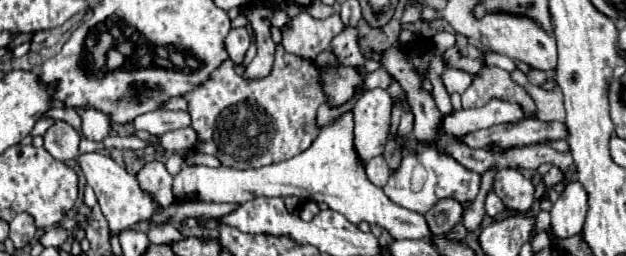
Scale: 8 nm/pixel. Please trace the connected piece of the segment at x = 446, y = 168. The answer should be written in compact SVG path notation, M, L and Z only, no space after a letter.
M404 138L402 144L402 160L400 166L392 172L388 184L384 186L384 194L402 208L414 210L418 214L428 212L438 200L454 198L458 202L472 202L480 190L480 174L458 164L450 154L434 152L434 148L422 148L422 152L414 152L416 138Z

